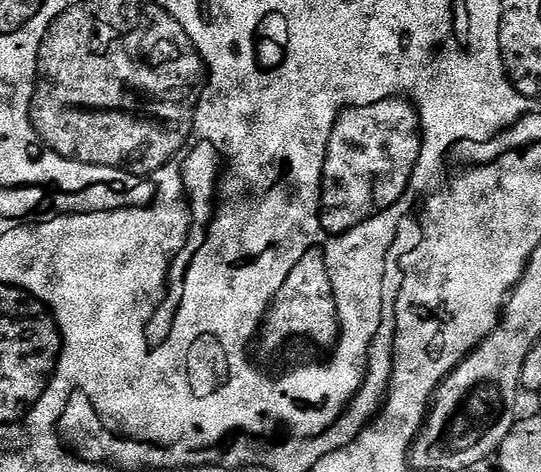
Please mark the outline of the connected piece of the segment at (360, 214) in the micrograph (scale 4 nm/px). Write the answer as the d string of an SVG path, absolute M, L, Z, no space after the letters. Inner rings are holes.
M405 97L344 109L328 143L320 212L348 228L397 204L416 169L421 143L420 116Z

